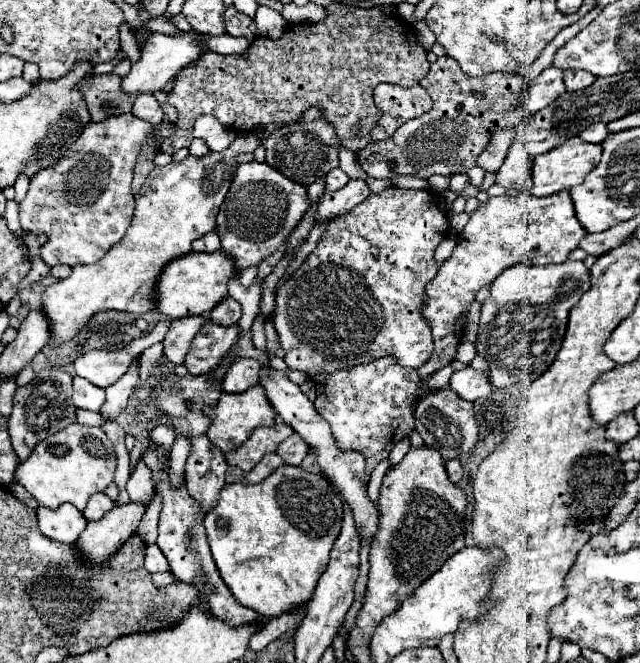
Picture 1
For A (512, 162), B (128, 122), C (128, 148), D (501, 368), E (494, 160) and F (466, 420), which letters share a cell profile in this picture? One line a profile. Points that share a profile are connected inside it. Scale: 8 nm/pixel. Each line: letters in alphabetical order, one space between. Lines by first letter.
A
B C
D
E
F

